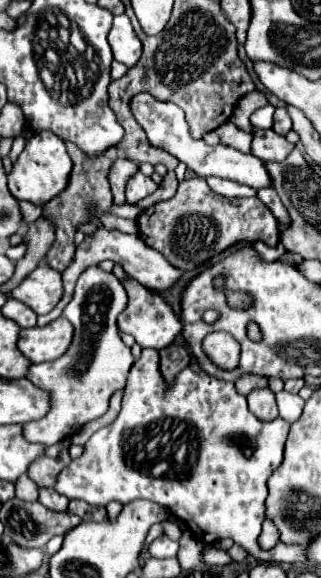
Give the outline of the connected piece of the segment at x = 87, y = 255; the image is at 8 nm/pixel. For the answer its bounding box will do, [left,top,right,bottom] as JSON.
[37,227,181,325]

